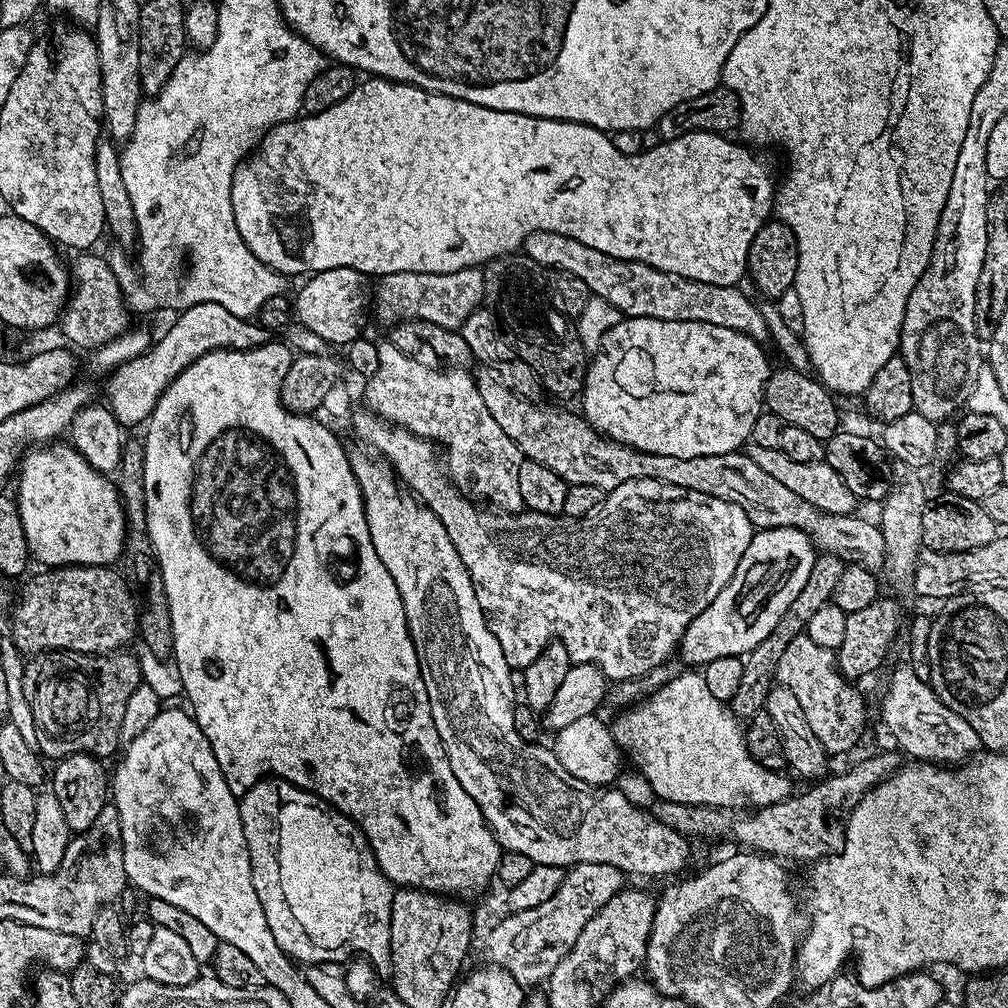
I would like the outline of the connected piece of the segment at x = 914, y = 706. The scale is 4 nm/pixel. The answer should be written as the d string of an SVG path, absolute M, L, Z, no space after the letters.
M908 662L898 665L896 673L888 680L888 693L884 696L884 724L896 739L895 747L916 762L960 766L975 757L982 748L974 726L970 726L962 714L954 714L954 710L938 698L931 683L918 678Z

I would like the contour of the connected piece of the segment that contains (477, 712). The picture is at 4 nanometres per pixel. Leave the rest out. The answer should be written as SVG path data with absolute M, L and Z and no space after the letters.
M353 451L350 459L354 478L358 478L364 499L370 542L374 542L378 558L382 558L386 570L390 570L390 578L394 578L400 591L408 633L426 682L426 694L430 698L430 714L434 718L438 738L446 750L450 770L454 770L454 778L458 778L462 790L466 790L466 794L470 794L470 798L474 798L482 810L501 849L526 854L533 864L553 864L562 869L577 864L605 864L614 866L629 877L679 877L679 872L687 866L692 856L688 849L690 840L685 833L662 823L653 813L651 816L643 812L616 786L588 787L578 778L572 777L562 768L551 747L543 748L540 742L527 744L518 738L518 730L514 730L512 725L513 669L509 668L502 654L502 646L498 646L498 638L494 638L484 620L474 582L462 558L458 558L458 550L454 550L454 542L450 542L446 526L442 526L440 519L411 491L402 487L387 460L365 452Z

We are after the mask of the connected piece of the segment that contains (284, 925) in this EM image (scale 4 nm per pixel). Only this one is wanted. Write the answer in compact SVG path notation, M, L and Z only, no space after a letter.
M265 778L259 780L249 792L245 792L240 800L240 817L242 826L246 834L246 846L250 850L250 866L252 867L252 877L254 878L254 890L262 902L262 910L266 914L266 922L278 942L278 946L293 961L301 962L305 965L344 962L347 956L352 956L355 952L361 952L370 963L376 967L376 972L384 978L391 977L392 974L392 951L390 950L390 906L392 905L392 893L394 885L380 873L376 867L376 859L372 849L366 846L363 832L357 830L357 826L346 814L342 814L337 808L332 807L315 792L308 792L296 784L291 784L289 780L279 778Z

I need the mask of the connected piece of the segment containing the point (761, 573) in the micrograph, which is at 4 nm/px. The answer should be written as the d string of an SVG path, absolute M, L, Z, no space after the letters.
M762 528L753 535L738 570L722 586L718 598L690 622L680 639L678 656L688 666L703 666L714 662L714 658L727 656L747 657L758 646L758 642L770 638L774 626L778 626L782 614L790 610L790 602L798 598L806 578L818 555L818 549L805 532L797 528Z

